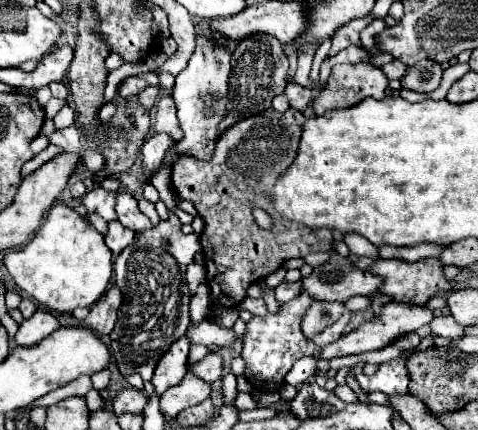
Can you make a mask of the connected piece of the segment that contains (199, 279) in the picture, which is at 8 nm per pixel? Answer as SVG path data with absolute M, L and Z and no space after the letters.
M191 263L191 265L187 267L187 285L189 285L189 289L191 289L191 295L195 293L197 285L203 283L203 281L205 281L205 267L199 265L199 263Z

